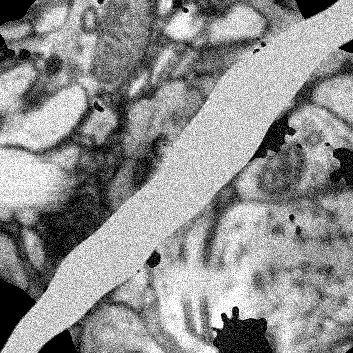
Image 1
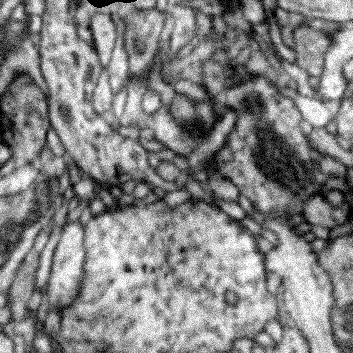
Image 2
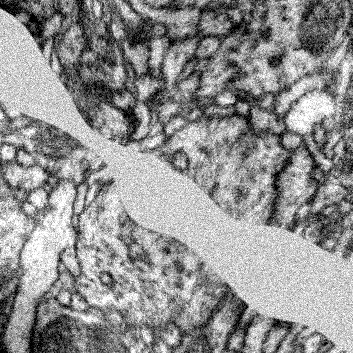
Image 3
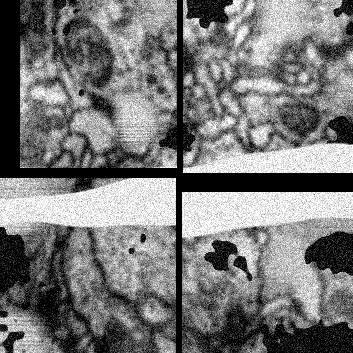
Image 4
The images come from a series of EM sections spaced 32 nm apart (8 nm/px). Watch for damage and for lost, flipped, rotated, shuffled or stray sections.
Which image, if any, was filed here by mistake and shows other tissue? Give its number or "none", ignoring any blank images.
1

